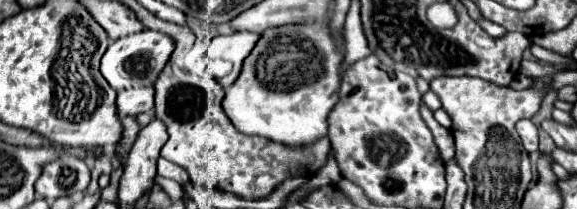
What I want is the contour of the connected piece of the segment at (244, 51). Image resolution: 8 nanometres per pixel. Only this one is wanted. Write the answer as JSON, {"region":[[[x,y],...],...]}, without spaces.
{"region":[[[233,32],[229,36],[215,36],[209,42],[209,58],[211,60],[221,58],[221,60],[229,60],[233,64],[231,72],[219,78],[219,84],[223,88],[229,88],[235,82],[235,78],[241,72],[243,60],[251,54],[251,50],[255,48],[259,38],[261,36],[255,32]]]}

